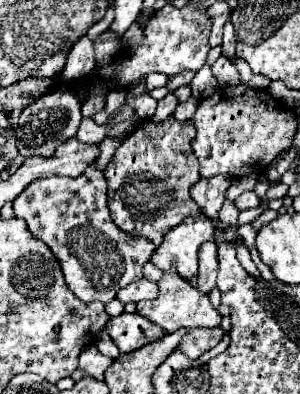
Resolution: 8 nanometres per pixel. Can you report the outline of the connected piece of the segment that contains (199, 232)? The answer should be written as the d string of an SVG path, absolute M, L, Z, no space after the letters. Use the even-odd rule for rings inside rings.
M204 215L186 219L164 235L164 241L156 247L152 263L162 269L176 269L182 279L192 279L198 271L198 247L212 239L214 221Z

